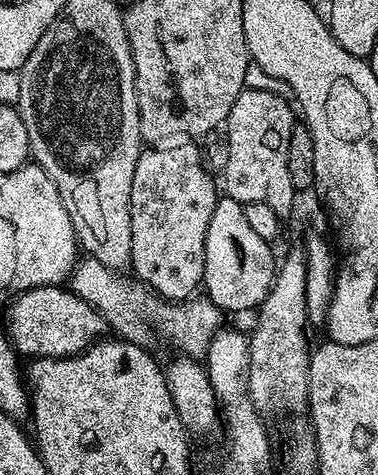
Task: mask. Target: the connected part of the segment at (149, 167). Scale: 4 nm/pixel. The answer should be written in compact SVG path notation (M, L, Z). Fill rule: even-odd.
M177 142L174 148L169 146L149 146L142 151L139 162L135 162L135 178L131 181L131 261L132 271L140 283L148 286L156 295L170 301L181 302L194 295L193 292L202 287L205 275L203 274L203 262L205 261L205 239L207 238L207 226L211 226L211 214L215 214L215 206L219 199L219 184L213 181L211 173L205 169L201 161L201 152L193 142Z

